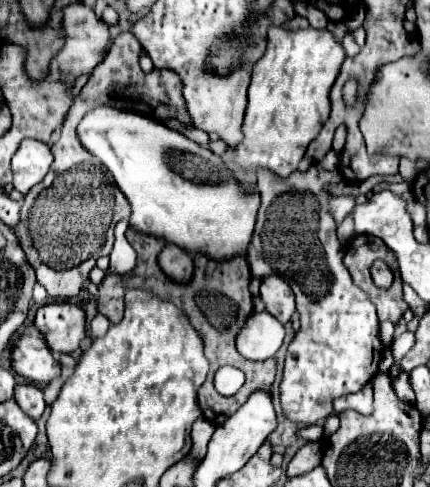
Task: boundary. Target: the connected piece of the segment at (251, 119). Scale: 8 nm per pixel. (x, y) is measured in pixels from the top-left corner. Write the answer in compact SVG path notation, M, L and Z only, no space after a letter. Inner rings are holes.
M270 26L266 52L252 68L252 82L248 86L248 108L242 126L244 140L234 148L236 162L248 168L256 166L270 168L282 178L292 174L298 168L298 162L304 156L308 144L318 136L330 114L328 92L338 76L344 58L346 52L342 44L328 30L316 30L316 28L284 30L282 26Z

